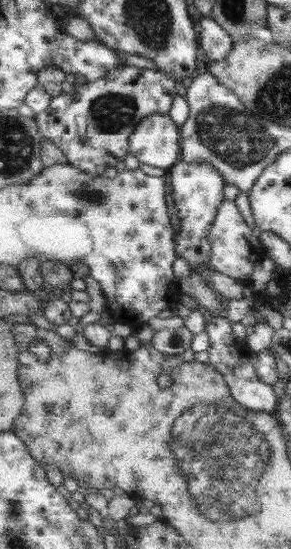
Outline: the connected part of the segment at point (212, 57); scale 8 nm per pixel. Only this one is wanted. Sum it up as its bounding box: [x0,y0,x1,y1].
[197,17,233,62]

